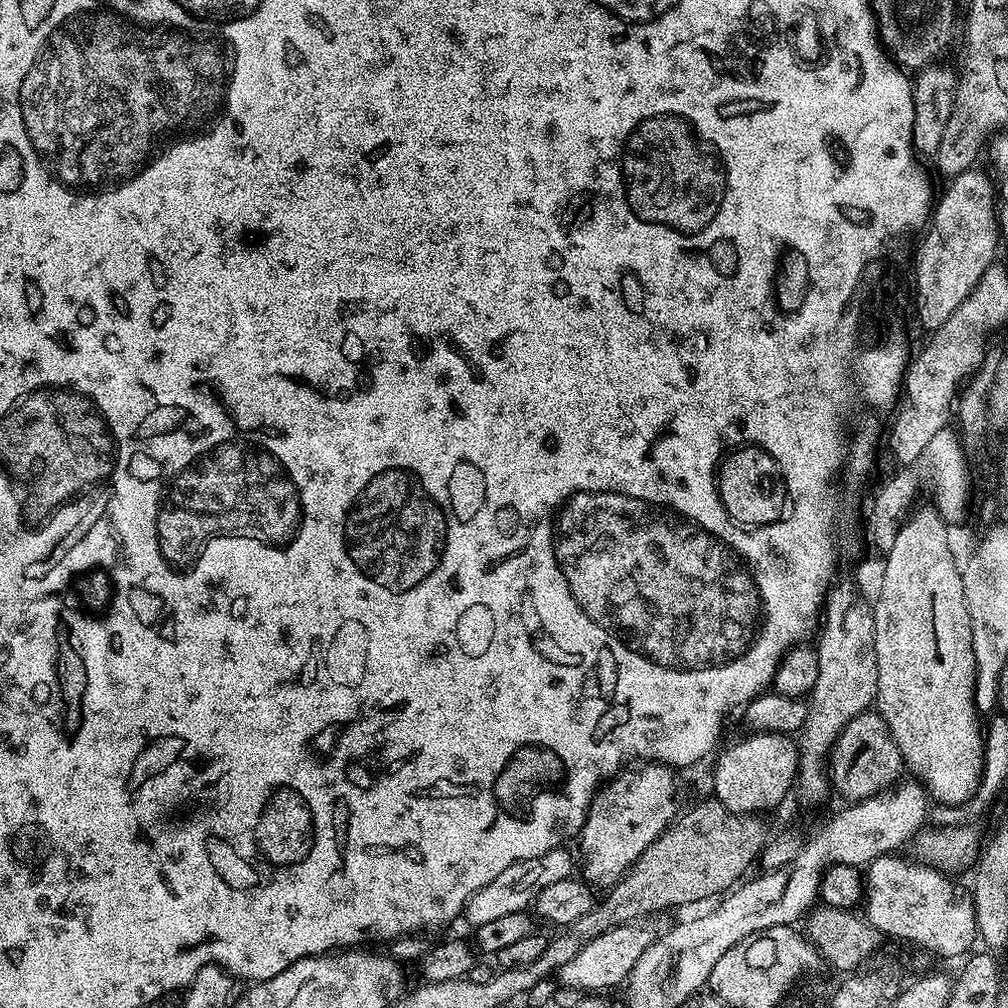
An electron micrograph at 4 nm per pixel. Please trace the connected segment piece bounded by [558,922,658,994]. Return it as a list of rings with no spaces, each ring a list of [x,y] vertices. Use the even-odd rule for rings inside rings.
[[[633,922],[623,924],[617,928],[611,928],[606,934],[598,934],[594,942],[586,942],[570,962],[566,962],[558,971],[558,984],[562,988],[577,988],[582,994],[596,994],[600,988],[616,988],[625,983],[634,966],[646,950],[658,936],[658,930],[652,922]]]

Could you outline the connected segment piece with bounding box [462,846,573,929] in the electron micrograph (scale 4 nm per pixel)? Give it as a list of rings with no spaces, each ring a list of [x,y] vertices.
[[[561,846],[554,850],[546,850],[538,858],[530,858],[518,862],[514,866],[506,866],[494,882],[486,882],[482,890],[478,890],[464,905],[463,919],[468,919],[473,929],[486,926],[486,922],[494,922],[505,914],[523,912],[535,901],[536,895],[546,886],[554,886],[554,882],[562,882],[573,875],[572,856],[567,852],[567,847]]]

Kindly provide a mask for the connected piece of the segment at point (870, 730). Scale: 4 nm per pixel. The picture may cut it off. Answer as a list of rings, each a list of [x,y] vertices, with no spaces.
[[[879,712],[858,714],[840,732],[830,753],[830,784],[844,802],[859,802],[886,792],[901,779],[904,760]]]

